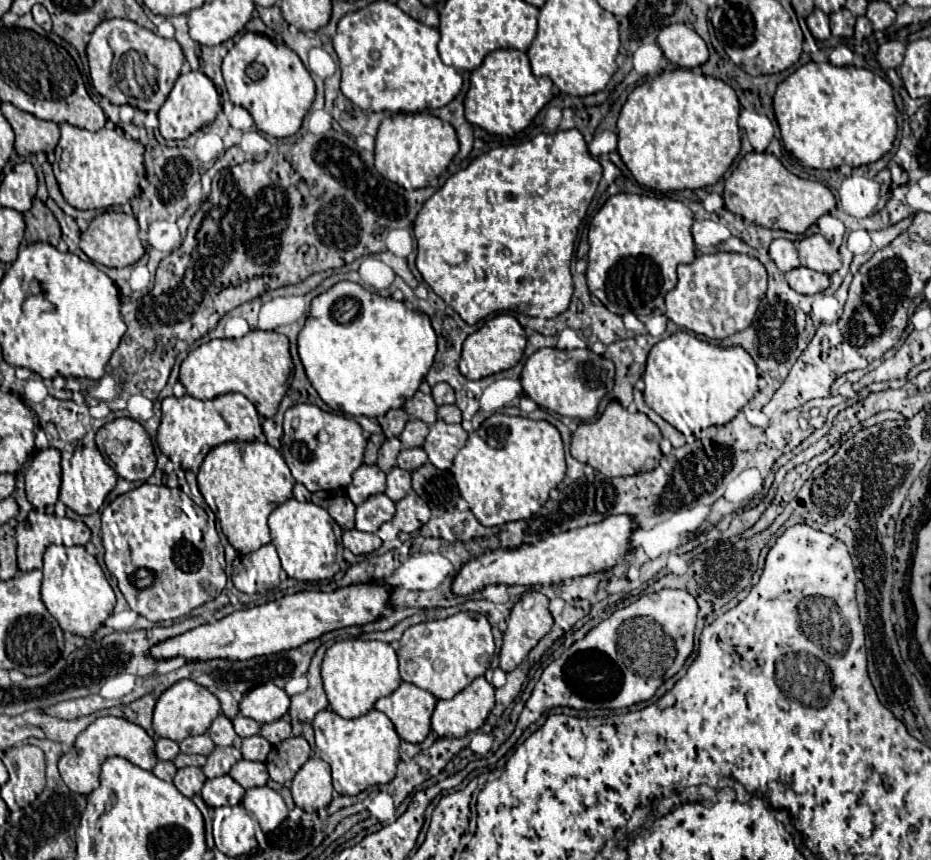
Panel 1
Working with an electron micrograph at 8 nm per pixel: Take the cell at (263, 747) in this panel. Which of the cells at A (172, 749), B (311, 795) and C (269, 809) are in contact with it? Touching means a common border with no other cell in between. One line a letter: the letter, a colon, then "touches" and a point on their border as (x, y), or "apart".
A: apart
B: apart
C: apart

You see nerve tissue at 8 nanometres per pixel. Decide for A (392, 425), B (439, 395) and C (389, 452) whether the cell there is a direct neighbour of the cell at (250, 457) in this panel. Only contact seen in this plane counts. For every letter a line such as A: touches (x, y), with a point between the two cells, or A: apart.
A: apart
B: apart
C: apart

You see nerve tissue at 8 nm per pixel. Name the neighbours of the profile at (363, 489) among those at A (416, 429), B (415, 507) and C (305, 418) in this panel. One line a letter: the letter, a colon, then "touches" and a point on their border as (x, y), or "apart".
A: apart
B: apart
C: touches (352, 476)

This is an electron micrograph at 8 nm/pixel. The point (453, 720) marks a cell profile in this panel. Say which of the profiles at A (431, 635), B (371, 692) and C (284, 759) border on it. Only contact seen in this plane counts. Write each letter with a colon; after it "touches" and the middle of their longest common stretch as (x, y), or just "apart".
A: touches (461, 690)
B: apart
C: apart

